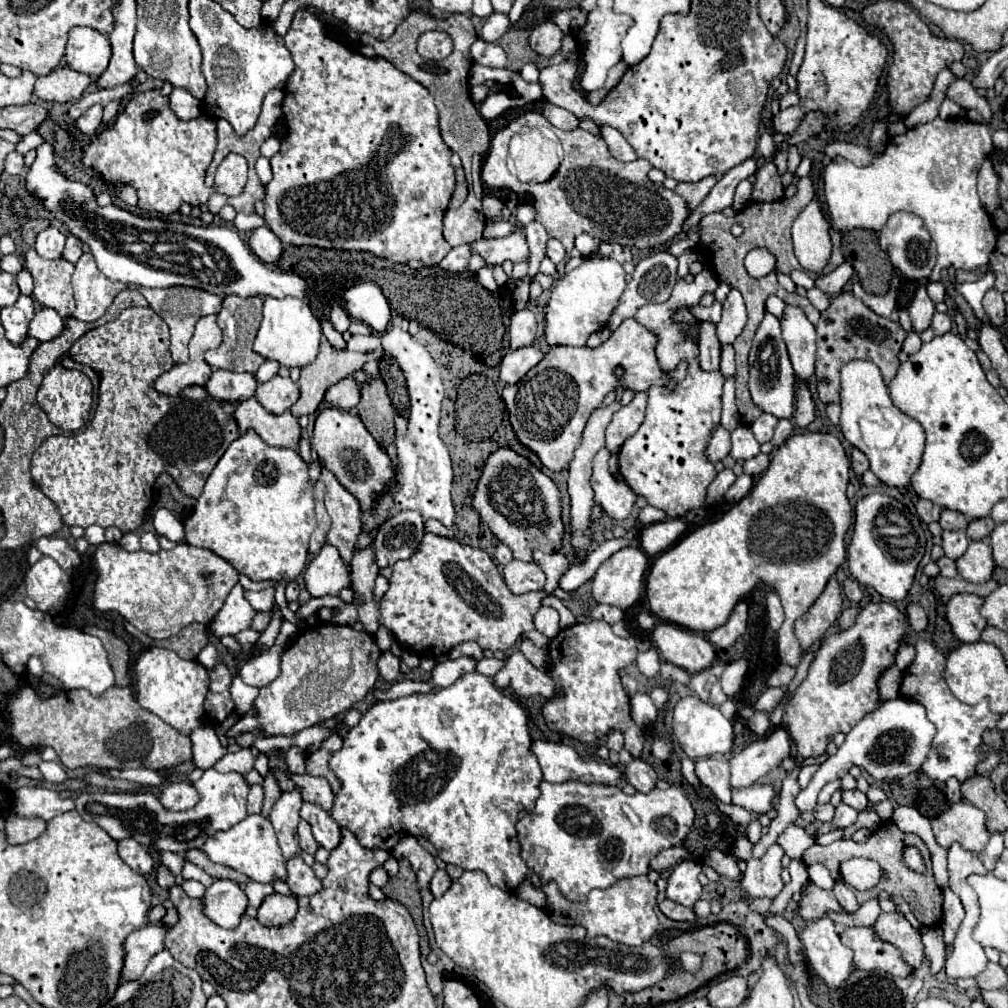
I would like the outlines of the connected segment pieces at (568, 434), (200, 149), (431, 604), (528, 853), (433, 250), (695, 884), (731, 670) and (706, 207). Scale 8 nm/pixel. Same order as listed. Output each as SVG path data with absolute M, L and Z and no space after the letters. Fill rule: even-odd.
M626 318L600 348L550 348L540 364L536 364L518 384L506 386L502 392L518 440L534 450L546 468L566 468L574 456L574 448L580 444L590 412L602 404L606 394L620 386L632 392L646 392L652 386L674 390L678 382L684 380L688 362L680 362L674 370L664 372L656 358L656 344L658 336L652 330L638 324L634 318ZM618 366L624 368L620 378L614 374Z
M160 90L136 94L118 112L116 120L92 138L84 148L82 166L98 170L106 184L126 184L138 192L138 206L144 212L170 216L182 204L202 206L208 202L212 188L206 188L204 178L216 150L216 120L198 116L180 120L170 108L168 96ZM156 112L150 120L144 116Z
M426 532L412 558L396 562L390 578L390 588L380 600L380 624L392 630L398 642L418 656L442 656L456 644L474 640L484 650L508 650L522 634L526 634L538 648L548 646L548 638L540 638L534 630L534 614L546 596L558 588L560 576L570 568L562 550L534 552L534 562L546 574L546 586L522 596L506 588L496 564L488 552L466 546L454 538L444 538Z
M568 780L562 784L540 784L540 798L536 800L534 812L522 812L518 820L518 838L522 846L522 858L526 864L540 876L542 882L554 880L560 892L572 900L582 902L586 894L594 888L610 888L622 876L638 876L648 874L648 862L660 850L680 846L688 836L694 824L694 808L690 800L682 794L678 786L670 786L668 790L658 790L648 794L624 794L618 786L600 786L600 784L582 784L576 780Z
M302 8L294 14L292 26L284 40L286 40L286 48L290 50L296 68L290 74L290 78L286 80L284 102L282 102L288 136L282 140L280 150L270 158L274 178L266 184L266 196L264 196L266 226L284 244L318 246L318 248L334 248L334 250L364 250L364 252L372 252L378 258L386 258L386 260L394 260L394 262L408 262L414 258L426 266L438 264L438 260L442 260L442 256L446 256L450 252L450 244L442 236L442 218L450 204L452 192L456 188L456 174L454 174L454 168L450 166L452 152L440 136L438 112L436 112L432 94L420 82L412 80L410 76L406 76L404 72L394 68L386 58L366 58L360 52L350 50L342 42L330 38L322 18L306 8Z
M684 860L680 862L672 876L668 878L668 888L666 896L682 906L694 906L696 900L702 896L702 884L698 882L700 874L700 864L694 860Z
M736 660L726 666L724 674L720 676L720 682L722 682L722 690L726 692L728 698L732 698L738 692L740 684L744 680L744 674L746 674L746 660Z
M748 158L744 160L742 164L734 166L732 170L728 170L722 180L718 180L718 184L710 190L710 194L706 196L706 200L692 212L690 220L686 220L686 228L684 232L692 230L698 226L698 222L702 220L702 216L710 214L710 212L718 212L718 210L724 210L726 206L732 206L732 200L734 200L734 192L736 192L736 186L750 178L752 174L756 172L756 158Z

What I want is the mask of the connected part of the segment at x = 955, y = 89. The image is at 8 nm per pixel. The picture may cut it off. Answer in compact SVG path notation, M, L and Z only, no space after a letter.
M954 80L948 90L946 90L946 98L954 100L956 104L960 104L962 108L974 108L978 110L986 122L990 122L990 106L988 106L988 100L984 100L968 80Z

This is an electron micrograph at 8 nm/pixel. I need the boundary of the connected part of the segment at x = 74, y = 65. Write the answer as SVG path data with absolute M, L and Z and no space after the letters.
M92 28L70 30L66 44L66 62L72 70L98 78L110 62L112 46L106 36Z

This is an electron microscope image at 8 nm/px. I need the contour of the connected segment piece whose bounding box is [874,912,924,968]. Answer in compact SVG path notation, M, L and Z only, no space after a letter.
M882 914L876 920L874 928L878 936L882 936L882 940L890 940L892 944L898 944L898 948L902 948L902 956L912 968L918 968L924 962L924 944L920 932L906 920L904 914Z

